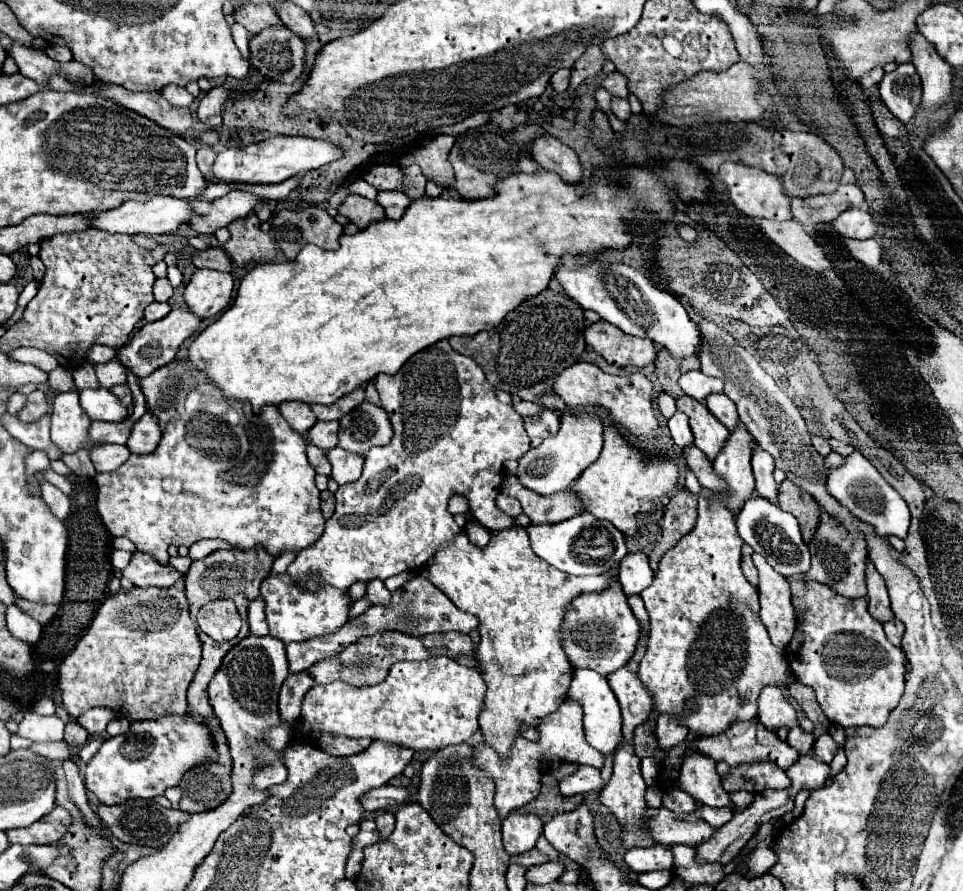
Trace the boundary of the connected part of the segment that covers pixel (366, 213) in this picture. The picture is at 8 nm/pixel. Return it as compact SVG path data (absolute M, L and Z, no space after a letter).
M348 195L338 207L338 213L348 217L358 229L366 229L368 225L378 223L382 221L382 217L386 217L378 201L368 201L358 195Z

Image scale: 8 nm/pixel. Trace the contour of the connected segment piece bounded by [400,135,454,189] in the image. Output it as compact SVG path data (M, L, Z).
M438 135L436 139L428 141L424 147L406 155L400 161L400 167L404 167L406 161L410 165L416 163L428 181L434 181L444 189L454 189L454 171L452 165L448 163L448 153L452 145L454 145L452 135Z

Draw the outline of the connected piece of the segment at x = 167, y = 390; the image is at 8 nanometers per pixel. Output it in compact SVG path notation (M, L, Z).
M168 363L162 369L154 371L152 375L142 377L140 387L142 387L142 393L146 397L146 403L148 403L150 411L156 415L158 423L162 423L162 441L160 441L160 445L156 447L154 453L150 453L150 455L130 455L130 459L126 463L122 463L116 471L98 473L94 477L94 481L98 485L96 507L98 507L98 513L100 513L106 529L114 537L128 537L136 545L136 551L152 555L162 565L169 565L168 547L170 545L190 547L198 539L224 539L236 549L262 547L272 557L280 557L286 551L300 553L302 549L314 545L320 539L320 535L324 531L324 517L322 517L322 511L320 511L320 491L314 483L316 473L314 473L314 469L310 467L310 463L306 459L308 441L302 435L298 435L296 431L290 429L290 425L284 421L284 417L280 415L280 411L276 407L266 407L266 411L262 411L262 415L254 415L250 411L250 407L246 407L246 403L226 403L222 399L222 395L218 395L218 391L214 391L214 387L210 387L210 383L206 383L206 379L202 379L202 373L194 371L188 363Z

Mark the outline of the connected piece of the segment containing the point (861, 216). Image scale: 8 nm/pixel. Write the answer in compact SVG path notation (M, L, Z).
M848 209L838 219L834 219L834 229L842 237L870 239L876 235L876 223L866 209Z

